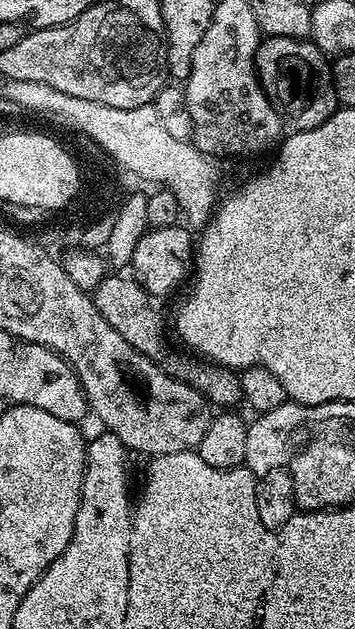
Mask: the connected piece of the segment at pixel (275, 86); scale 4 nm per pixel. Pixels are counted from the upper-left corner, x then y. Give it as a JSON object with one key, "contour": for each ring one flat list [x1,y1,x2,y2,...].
{"contour":[[264,37,256,52,256,77,270,94,281,118,297,130,326,123,338,108,329,58,311,40]]}

